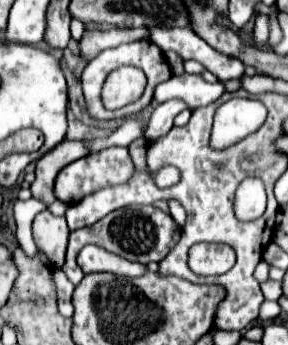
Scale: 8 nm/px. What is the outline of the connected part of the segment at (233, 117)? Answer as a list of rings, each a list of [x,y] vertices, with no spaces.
[[[221,104],[213,122],[213,146],[227,148],[243,136],[255,132],[265,120],[265,106],[257,104]]]

